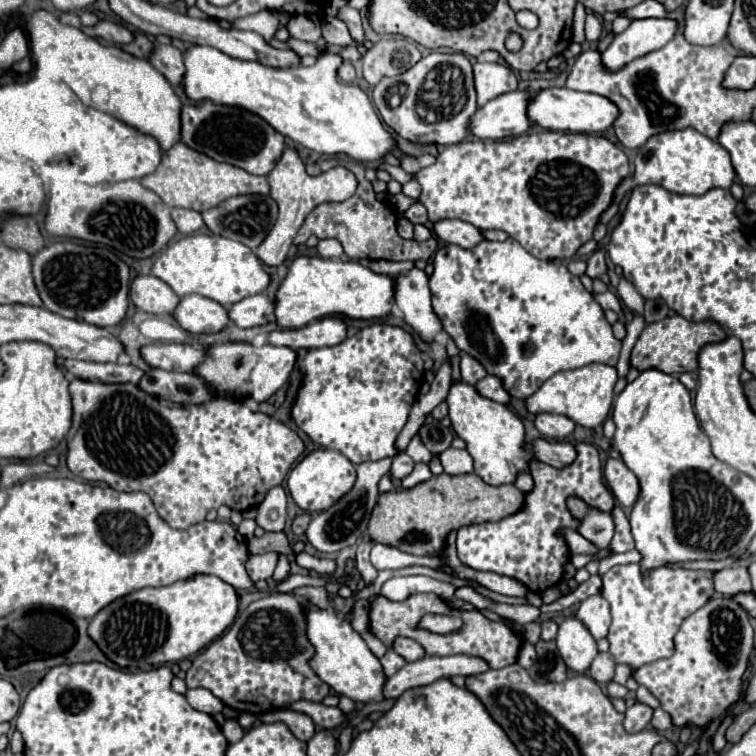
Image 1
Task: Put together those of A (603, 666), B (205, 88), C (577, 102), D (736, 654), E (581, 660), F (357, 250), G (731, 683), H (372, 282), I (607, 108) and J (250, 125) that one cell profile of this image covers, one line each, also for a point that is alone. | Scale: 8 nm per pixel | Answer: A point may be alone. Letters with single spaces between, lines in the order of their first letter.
A
B
C I
D G
E
F
H
J

